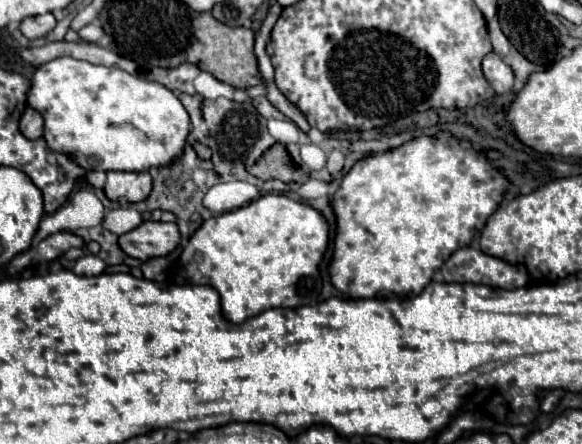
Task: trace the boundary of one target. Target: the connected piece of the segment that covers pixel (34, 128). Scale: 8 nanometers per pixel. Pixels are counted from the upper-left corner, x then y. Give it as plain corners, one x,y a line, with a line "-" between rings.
26,108
20,120
20,130
26,138
40,138
44,134
44,118
34,108

